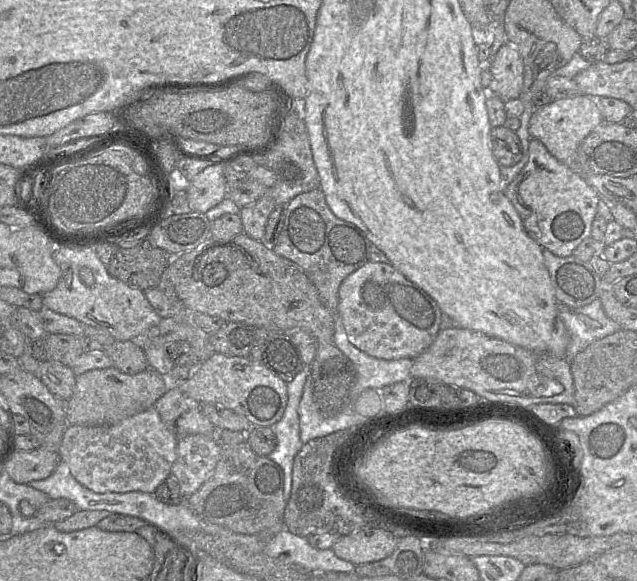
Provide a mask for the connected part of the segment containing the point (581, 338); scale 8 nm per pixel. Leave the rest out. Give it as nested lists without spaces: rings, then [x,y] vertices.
[[[599,299],[575,309],[558,302],[558,315],[570,337],[564,356],[569,363],[591,343],[621,330],[620,325],[605,314]]]

